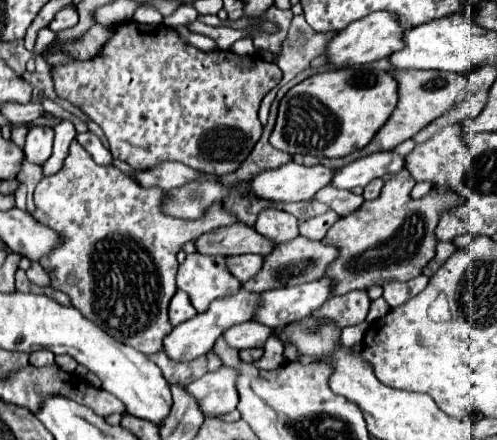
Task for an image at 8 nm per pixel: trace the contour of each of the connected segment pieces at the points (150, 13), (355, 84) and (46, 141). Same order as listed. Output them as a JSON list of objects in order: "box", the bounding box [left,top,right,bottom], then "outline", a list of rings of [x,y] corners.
[{"box":[134,7,162,25],"outline":[[[140,7],[134,13],[134,21],[152,21],[152,25],[162,23],[162,15],[154,7]]]},{"box":[270,65,396,157],"outline":[[[368,65],[322,71],[294,85],[284,95],[270,143],[290,155],[310,153],[314,157],[344,157],[372,141],[396,103],[396,81],[388,71],[372,69]]]},{"box":[24,125,54,165],"outline":[[[40,125],[30,127],[24,145],[26,161],[42,165],[52,155],[52,143],[54,143],[52,127],[40,127]]]}]

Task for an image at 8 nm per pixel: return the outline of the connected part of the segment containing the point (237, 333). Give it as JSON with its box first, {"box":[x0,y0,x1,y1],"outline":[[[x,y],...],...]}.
{"box":[224,321,270,349],"outline":[[[246,321],[240,325],[230,327],[224,331],[224,341],[232,349],[250,349],[250,347],[264,347],[266,339],[270,337],[270,329],[256,321]]]}

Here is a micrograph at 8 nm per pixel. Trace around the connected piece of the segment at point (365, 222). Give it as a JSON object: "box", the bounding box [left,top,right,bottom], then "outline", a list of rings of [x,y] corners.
{"box":[324,169,464,295],"outline":[[[402,169],[398,175],[392,175],[384,183],[384,189],[376,199],[364,201],[356,213],[340,217],[330,227],[324,241],[336,245],[340,255],[326,271],[326,277],[336,277],[336,295],[344,295],[352,289],[386,285],[388,281],[410,281],[418,277],[426,263],[434,257],[438,243],[434,229],[442,213],[460,207],[464,199],[444,187],[432,189],[420,199],[412,199],[412,187],[412,175]]]}

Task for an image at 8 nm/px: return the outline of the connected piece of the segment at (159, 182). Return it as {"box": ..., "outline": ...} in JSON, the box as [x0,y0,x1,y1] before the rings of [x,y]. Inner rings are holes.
{"box":[136,163,200,191],"outline":[[[164,163],[148,173],[136,171],[136,181],[140,185],[144,185],[146,189],[160,187],[162,191],[170,191],[170,189],[178,189],[190,181],[196,181],[196,179],[200,179],[200,173],[196,169],[190,169],[180,163]]]}

